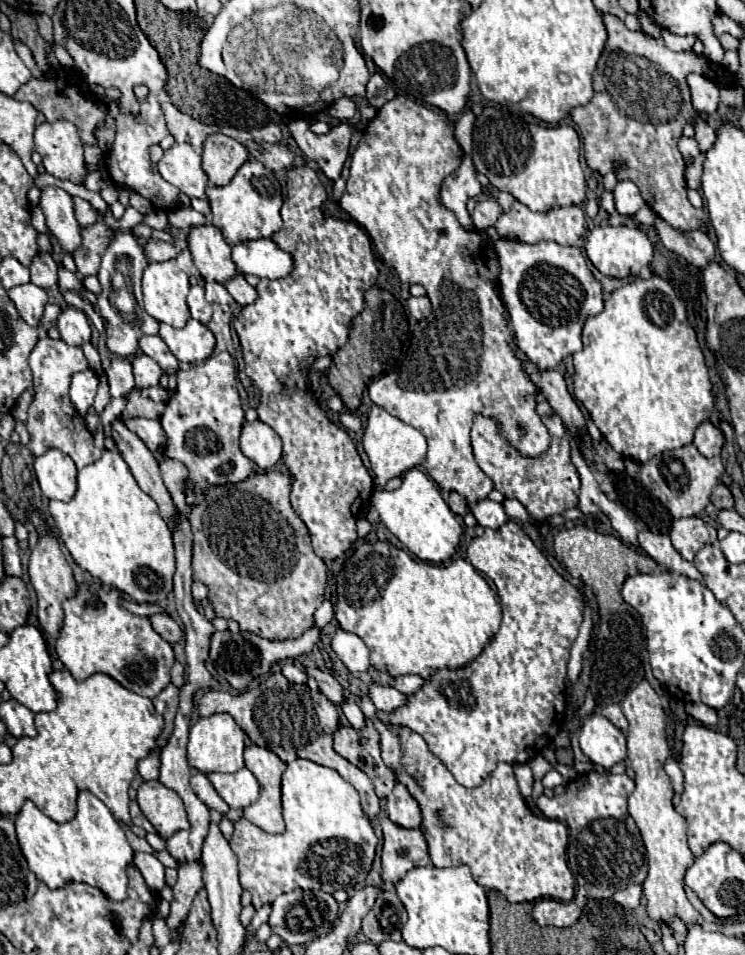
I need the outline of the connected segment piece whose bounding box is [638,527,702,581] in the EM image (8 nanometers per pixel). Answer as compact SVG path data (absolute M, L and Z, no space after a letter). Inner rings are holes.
M640 527L640 529L638 529L638 541L640 541L640 547L642 547L656 563L668 567L668 569L674 571L674 573L684 573L684 575L690 577L690 579L702 581L702 575L698 573L698 569L696 569L690 561L684 561L684 559L678 555L678 551L672 547L668 535L656 535L656 533L652 533L648 527Z

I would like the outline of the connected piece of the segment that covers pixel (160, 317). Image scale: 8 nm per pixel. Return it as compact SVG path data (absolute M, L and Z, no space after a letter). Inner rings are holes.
M176 259L166 263L150 263L142 277L144 309L160 323L184 327L190 319L186 305L188 275L176 265Z

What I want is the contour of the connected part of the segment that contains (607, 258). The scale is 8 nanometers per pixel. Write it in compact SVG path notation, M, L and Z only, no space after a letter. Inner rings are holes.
M596 225L586 233L584 249L592 265L606 277L622 279L628 275L638 275L644 265L652 263L652 243L636 225Z

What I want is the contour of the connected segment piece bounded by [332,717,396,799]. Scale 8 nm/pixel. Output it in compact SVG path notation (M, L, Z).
M366 717L364 729L354 729L350 723L338 725L332 733L334 751L348 759L352 765L360 767L374 783L376 795L384 799L396 785L396 773L380 757L380 733L374 723Z

